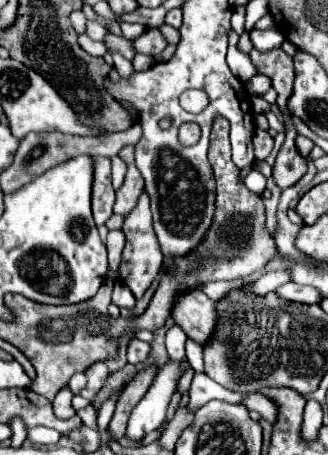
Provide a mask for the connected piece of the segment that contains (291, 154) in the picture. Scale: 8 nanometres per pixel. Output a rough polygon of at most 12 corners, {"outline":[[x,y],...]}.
{"outline":[[284,115],[286,139],[272,167],[280,189],[306,173],[306,159],[294,145],[296,131]]}

